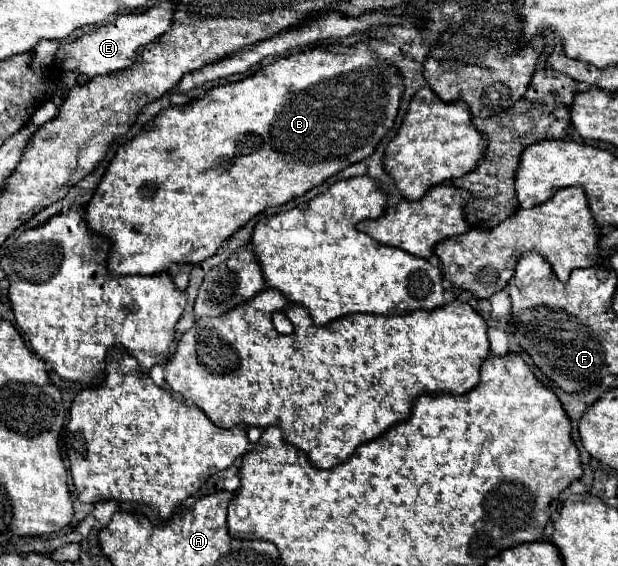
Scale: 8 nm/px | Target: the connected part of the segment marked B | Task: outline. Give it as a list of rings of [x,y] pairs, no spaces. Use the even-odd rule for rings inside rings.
[[[329,44],[329,46],[313,46],[313,48],[307,48],[293,56],[279,58],[279,60],[271,62],[269,66],[257,70],[255,76],[247,76],[245,80],[239,80],[239,82],[227,82],[223,86],[215,86],[199,100],[193,100],[185,106],[171,106],[171,108],[163,110],[151,122],[147,122],[135,138],[131,138],[129,142],[125,142],[117,148],[113,160],[109,162],[105,174],[101,176],[97,190],[93,192],[93,198],[85,206],[85,220],[87,220],[89,228],[95,234],[101,234],[109,240],[109,258],[107,258],[109,274],[113,274],[113,276],[131,276],[131,274],[153,276],[153,274],[167,272],[173,264],[195,266],[195,264],[207,260],[209,256],[213,256],[217,252],[217,248],[235,230],[239,230],[245,222],[249,222],[259,212],[263,212],[271,206],[287,204],[289,200],[303,196],[307,190],[319,186],[329,176],[341,172],[349,164],[361,162],[367,156],[371,156],[375,146],[381,142],[381,138],[393,126],[401,94],[403,94],[401,74],[391,64],[377,60],[367,44],[357,44],[357,46]]]

